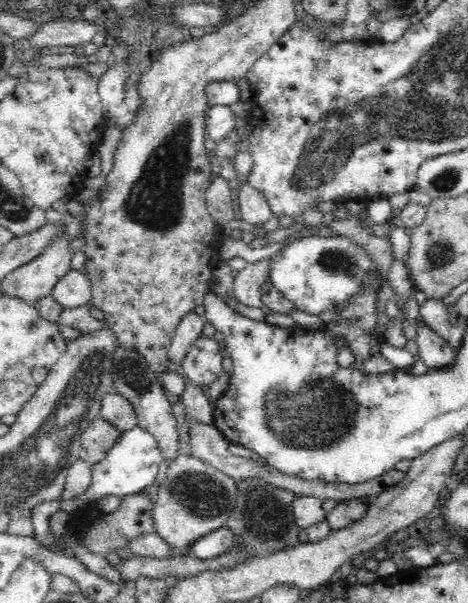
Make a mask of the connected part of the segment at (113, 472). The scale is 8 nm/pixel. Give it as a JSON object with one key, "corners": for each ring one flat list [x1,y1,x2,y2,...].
{"corners":[[136,425,130,430,123,431,106,456,92,466,92,483,88,491,72,500,62,500,59,507,72,514,78,509,86,508,88,504,95,502,105,494,123,497,147,490,155,482,158,466,163,461,158,441,148,431]]}

